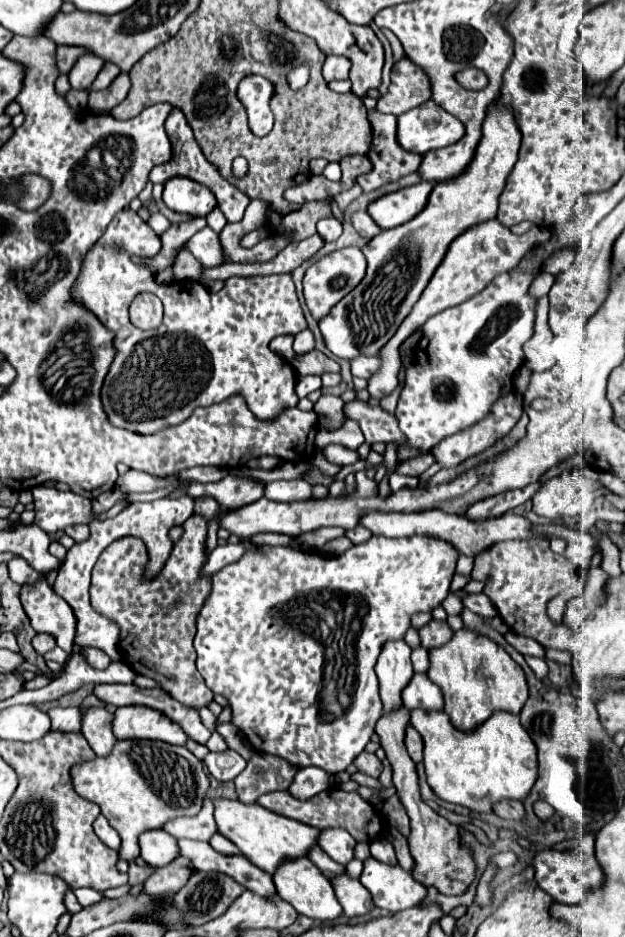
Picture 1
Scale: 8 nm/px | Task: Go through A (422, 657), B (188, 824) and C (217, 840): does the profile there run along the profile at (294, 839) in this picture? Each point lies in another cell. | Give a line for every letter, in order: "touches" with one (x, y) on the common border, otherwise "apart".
A: apart
B: touches (213, 815)
C: touches (230, 841)

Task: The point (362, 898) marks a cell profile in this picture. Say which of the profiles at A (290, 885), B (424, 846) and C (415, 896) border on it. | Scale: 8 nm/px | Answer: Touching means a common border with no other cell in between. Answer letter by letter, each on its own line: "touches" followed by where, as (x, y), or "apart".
A: touches (336, 896)
B: apart
C: touches (368, 891)

